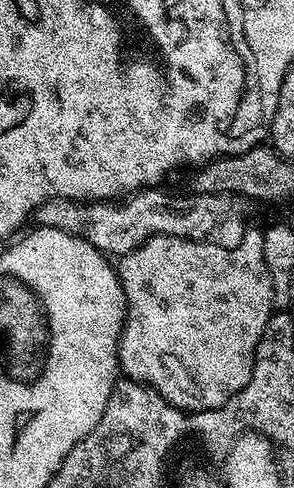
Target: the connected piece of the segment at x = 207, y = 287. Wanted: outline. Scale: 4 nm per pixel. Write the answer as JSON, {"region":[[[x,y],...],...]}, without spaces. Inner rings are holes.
{"region":[[[248,227],[241,242],[232,248],[218,242],[206,240],[185,240],[172,236],[154,236],[149,238],[137,250],[118,257],[117,271],[123,293],[127,299],[127,317],[123,320],[123,333],[119,335],[119,367],[122,375],[137,383],[147,384],[170,403],[184,413],[215,412],[222,404],[230,405],[235,395],[244,388],[253,374],[255,351],[263,337],[265,322],[269,322],[275,303],[273,286],[269,278],[269,266],[265,266],[265,246],[262,231],[257,227]]]}

